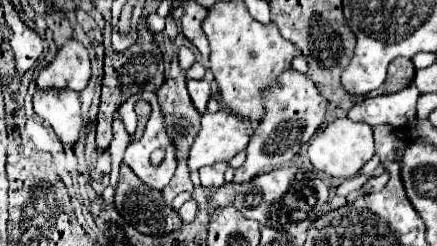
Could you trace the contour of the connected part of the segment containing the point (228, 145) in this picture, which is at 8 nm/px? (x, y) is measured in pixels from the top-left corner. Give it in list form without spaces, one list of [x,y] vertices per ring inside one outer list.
[[[225,109],[217,113],[207,111],[201,115],[201,129],[189,153],[189,169],[197,171],[217,161],[227,163],[239,151],[245,151],[247,143],[249,129],[241,117]]]

